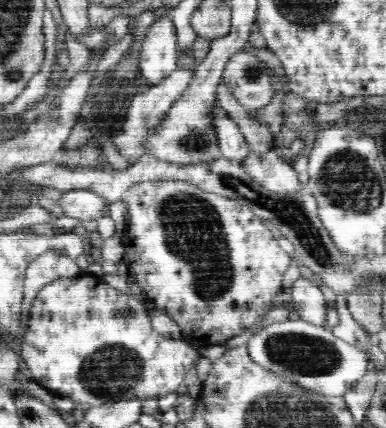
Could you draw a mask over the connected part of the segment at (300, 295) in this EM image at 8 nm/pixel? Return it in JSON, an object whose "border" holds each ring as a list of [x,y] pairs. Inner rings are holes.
{"border":[[[301,276],[294,281],[291,289],[290,307],[296,309],[299,318],[313,325],[323,326],[326,322],[326,298],[318,285]]]}

